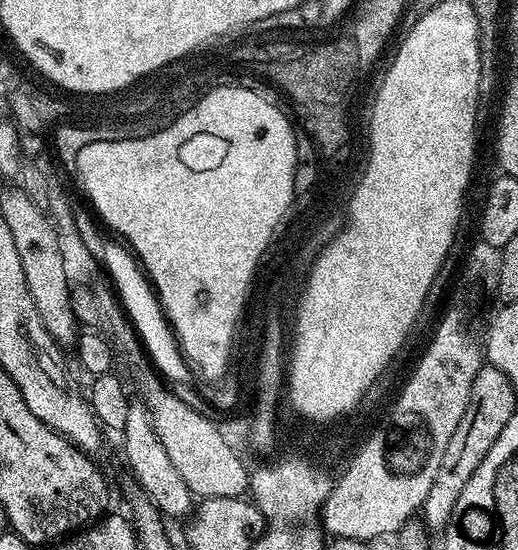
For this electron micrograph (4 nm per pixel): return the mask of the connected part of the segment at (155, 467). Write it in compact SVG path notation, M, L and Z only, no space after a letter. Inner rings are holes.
M129 404L126 411L126 427L122 430L124 437L124 457L136 476L136 481L141 485L143 496L148 497L165 518L187 518L194 509L194 494L188 490L186 483L178 475L178 471L170 463L162 443L156 438L152 429L152 420L148 418L148 410L143 404Z

